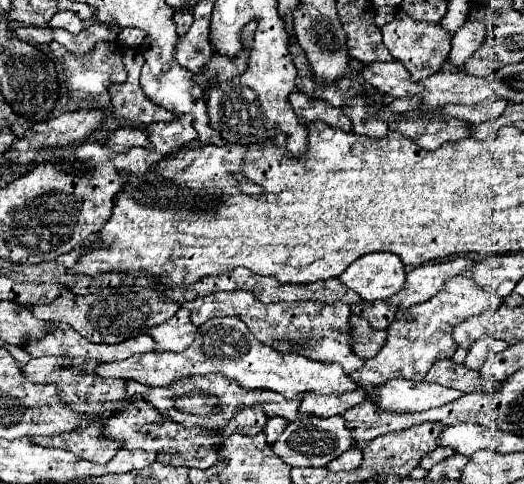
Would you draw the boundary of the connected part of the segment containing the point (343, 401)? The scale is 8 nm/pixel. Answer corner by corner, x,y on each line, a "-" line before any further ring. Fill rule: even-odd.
358,388
348,394
332,394
332,396
320,396
320,394
306,394
298,406
302,414
312,414
320,418
330,416
342,416
352,406
366,400
366,390

